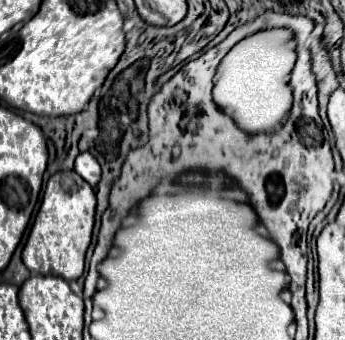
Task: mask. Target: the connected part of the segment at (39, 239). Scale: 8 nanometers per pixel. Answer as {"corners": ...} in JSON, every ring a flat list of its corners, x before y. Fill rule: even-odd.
{"corners":[[55,172,45,188,41,208,31,226,21,252,23,264,35,274,53,274,65,280,77,280,85,270,85,252,91,244,95,222,95,194,75,172]]}

